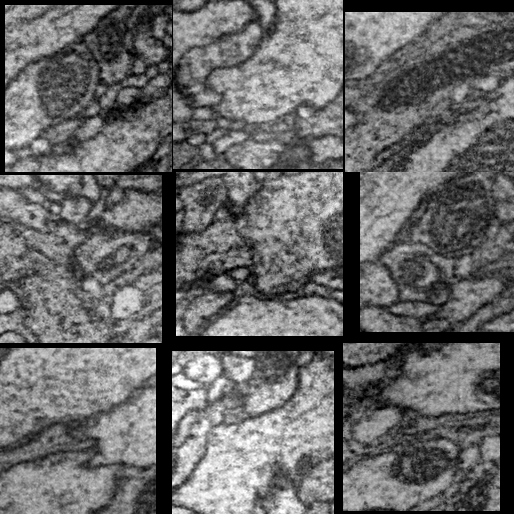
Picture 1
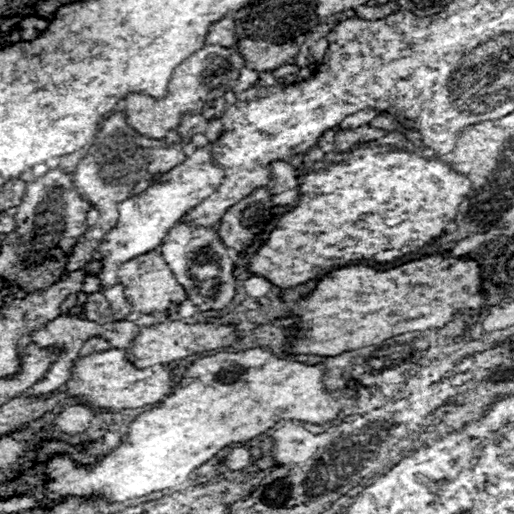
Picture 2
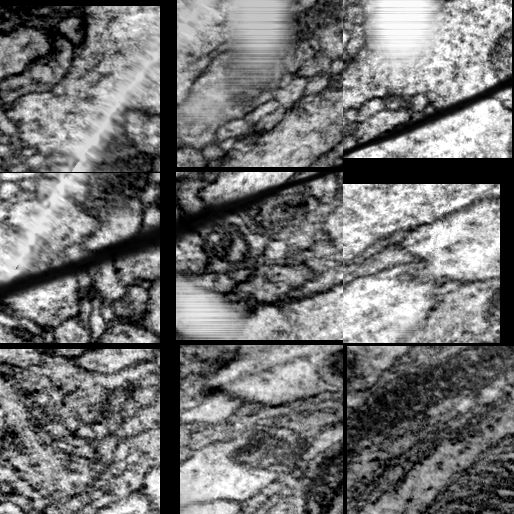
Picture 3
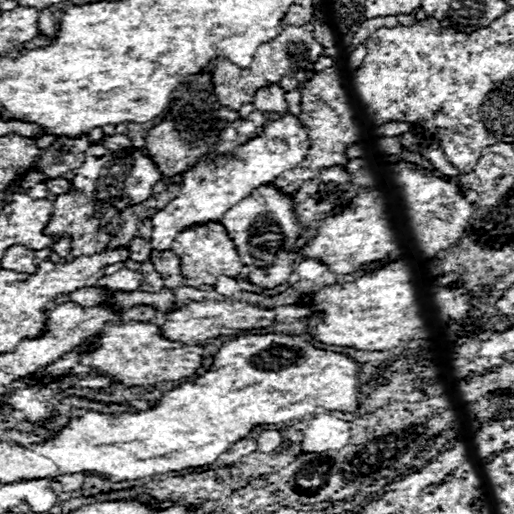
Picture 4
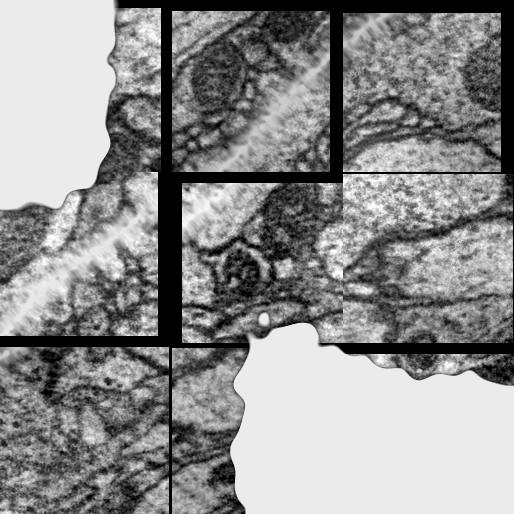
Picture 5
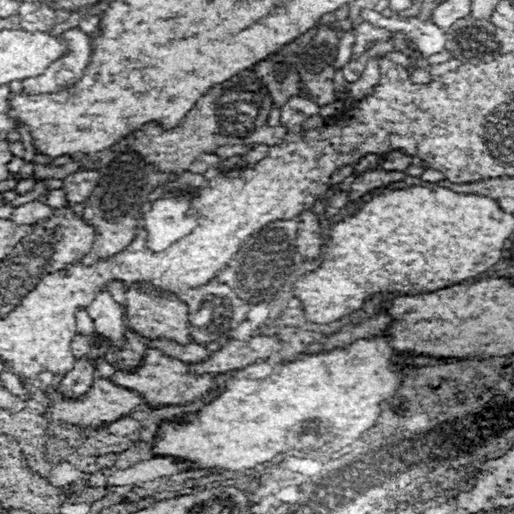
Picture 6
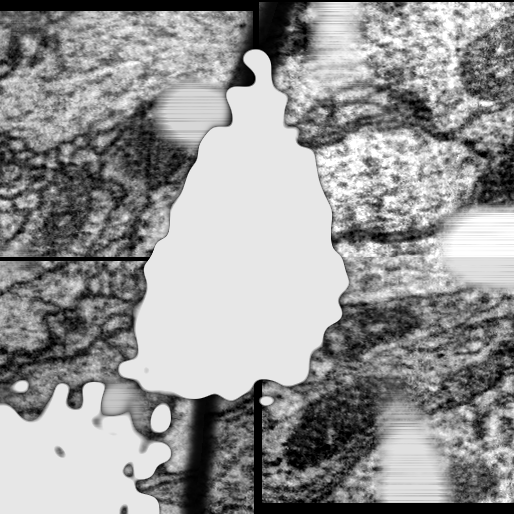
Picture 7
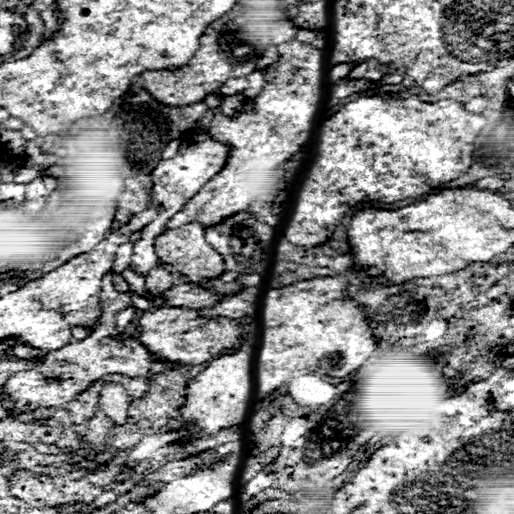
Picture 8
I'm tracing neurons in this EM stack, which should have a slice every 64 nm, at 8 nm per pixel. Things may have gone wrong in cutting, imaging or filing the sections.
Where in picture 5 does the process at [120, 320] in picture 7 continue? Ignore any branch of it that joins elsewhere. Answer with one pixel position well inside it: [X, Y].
[96, 323]

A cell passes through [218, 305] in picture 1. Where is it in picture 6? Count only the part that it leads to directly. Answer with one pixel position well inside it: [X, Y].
[371, 180]

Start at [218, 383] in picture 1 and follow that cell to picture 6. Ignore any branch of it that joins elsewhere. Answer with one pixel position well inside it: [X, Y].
[56, 199]

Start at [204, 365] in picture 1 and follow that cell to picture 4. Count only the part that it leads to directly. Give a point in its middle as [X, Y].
[56, 186]

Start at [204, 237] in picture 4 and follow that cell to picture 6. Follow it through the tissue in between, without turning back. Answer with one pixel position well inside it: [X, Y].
[156, 316]

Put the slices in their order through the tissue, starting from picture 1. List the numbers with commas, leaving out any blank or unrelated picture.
1, 3, 6, 5, 8, 7, 2, 4

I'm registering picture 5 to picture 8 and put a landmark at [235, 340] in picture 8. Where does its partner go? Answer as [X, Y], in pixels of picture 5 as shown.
[203, 352]

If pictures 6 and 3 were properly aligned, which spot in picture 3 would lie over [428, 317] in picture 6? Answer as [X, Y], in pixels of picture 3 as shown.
[424, 248]

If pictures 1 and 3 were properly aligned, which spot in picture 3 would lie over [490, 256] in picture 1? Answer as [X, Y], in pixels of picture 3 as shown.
[308, 245]

